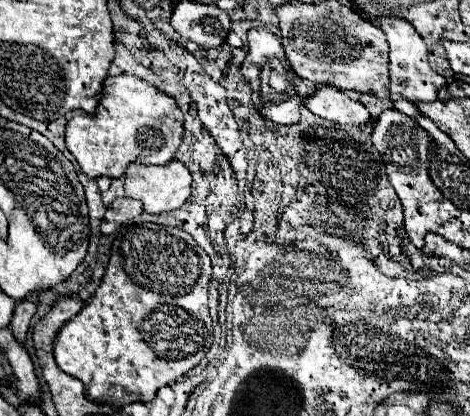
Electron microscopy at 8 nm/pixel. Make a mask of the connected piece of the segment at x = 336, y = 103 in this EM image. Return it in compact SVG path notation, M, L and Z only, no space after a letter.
M331 83L315 89L311 95L303 99L303 103L311 113L341 125L359 127L371 121L371 115L361 101L353 101L349 95L345 95Z

